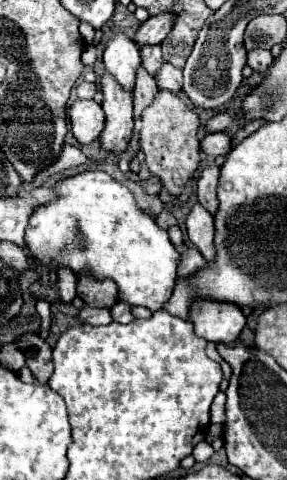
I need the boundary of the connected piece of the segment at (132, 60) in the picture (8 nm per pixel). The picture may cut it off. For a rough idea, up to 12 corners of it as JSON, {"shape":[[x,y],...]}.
{"shape":[[114,31],[104,49],[106,71],[132,91],[138,45]]}

